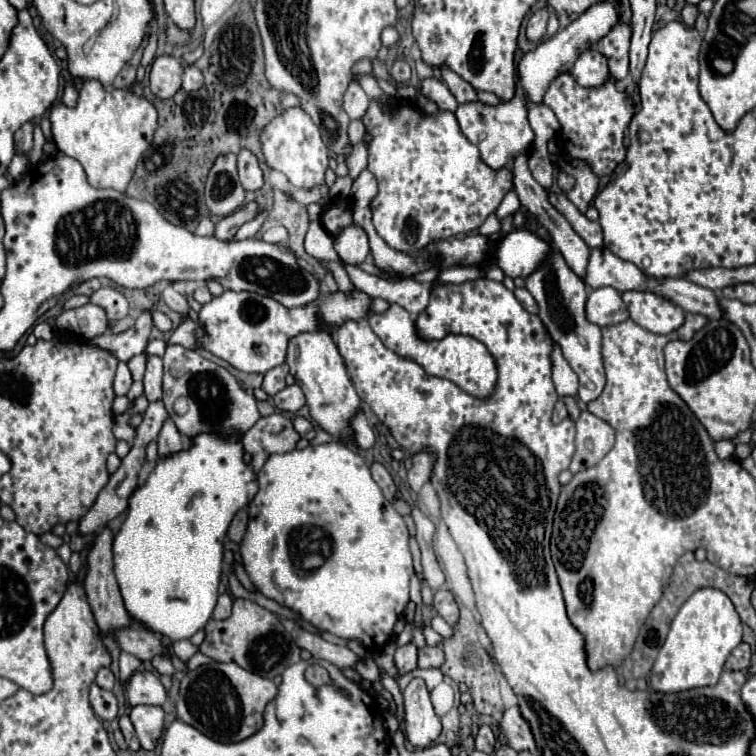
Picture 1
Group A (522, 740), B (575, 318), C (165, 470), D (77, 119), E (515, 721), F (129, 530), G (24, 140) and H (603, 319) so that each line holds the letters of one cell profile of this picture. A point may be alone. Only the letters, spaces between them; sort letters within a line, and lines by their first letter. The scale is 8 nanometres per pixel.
A E
B
C F
D
G
H

